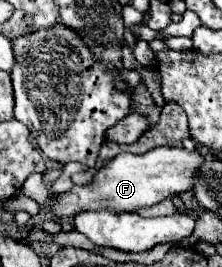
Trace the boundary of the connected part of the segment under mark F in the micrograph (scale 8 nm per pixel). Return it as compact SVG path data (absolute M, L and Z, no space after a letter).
M154 148L146 154L118 154L106 162L90 184L72 186L72 190L62 192L52 198L50 212L56 218L68 218L86 210L110 210L110 212L136 212L140 208L150 208L162 202L168 196L180 194L192 188L192 176L200 168L204 158L194 152L186 152L184 148Z

